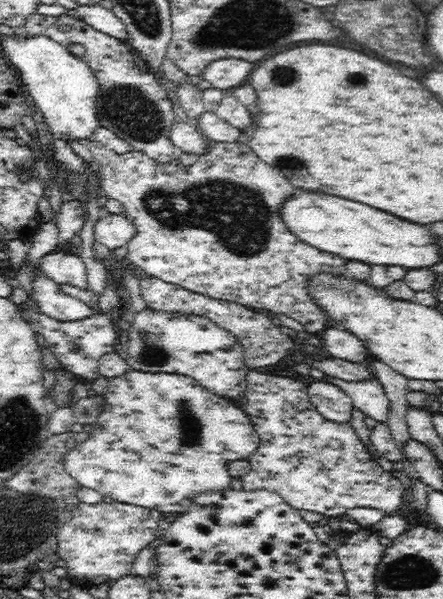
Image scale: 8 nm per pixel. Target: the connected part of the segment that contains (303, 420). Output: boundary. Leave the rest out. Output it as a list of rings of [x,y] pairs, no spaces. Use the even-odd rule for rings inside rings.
[[[252,368],[246,378],[246,389],[239,404],[260,436],[260,444],[247,458],[250,471],[240,477],[243,490],[272,490],[293,508],[310,510],[325,515],[325,518],[343,518],[349,508],[375,508],[387,515],[393,515],[399,510],[405,498],[403,483],[393,472],[383,471],[379,462],[365,448],[350,422],[331,422],[319,414],[308,397],[307,384],[293,378],[256,372]]]

